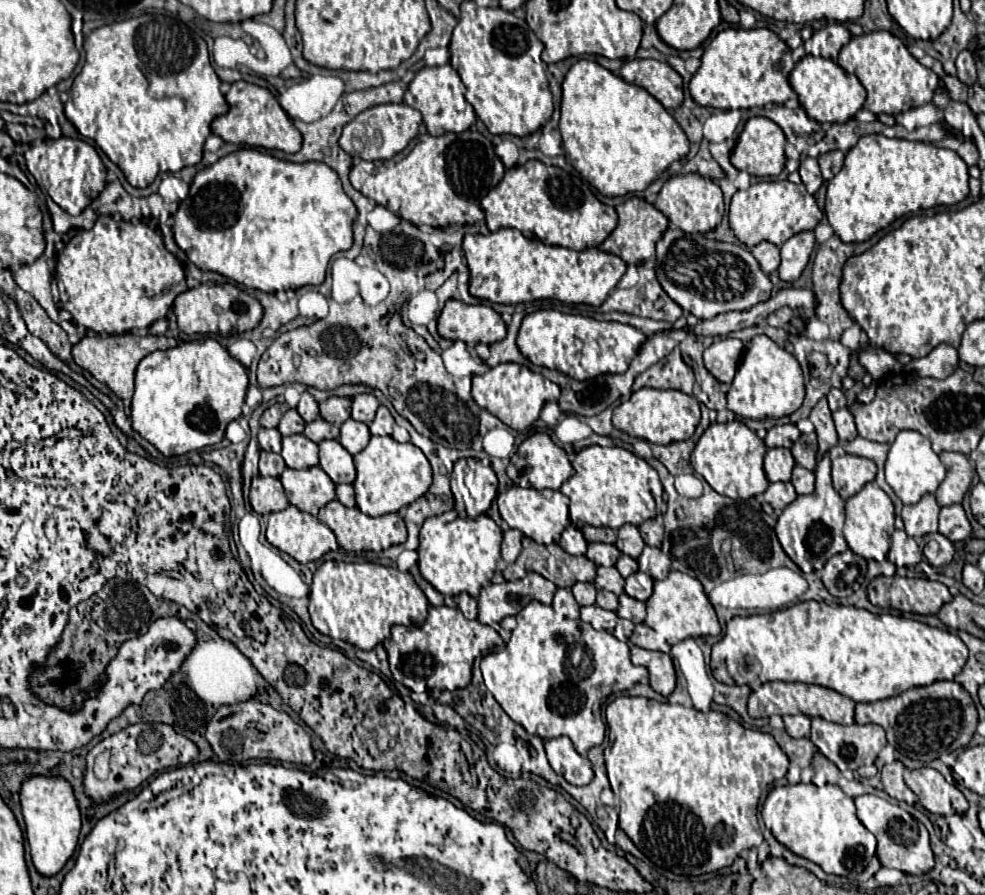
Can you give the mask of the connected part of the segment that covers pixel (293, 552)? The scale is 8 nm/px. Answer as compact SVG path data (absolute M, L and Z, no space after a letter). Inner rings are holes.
M290 505L284 511L270 513L270 519L268 519L268 525L266 525L266 539L268 539L268 543L272 547L280 549L282 553L288 553L298 563L316 561L322 555L326 555L328 551L336 551L338 549L338 543L336 543L334 533L324 523L320 523L316 517L312 517L310 513L300 511L294 505Z

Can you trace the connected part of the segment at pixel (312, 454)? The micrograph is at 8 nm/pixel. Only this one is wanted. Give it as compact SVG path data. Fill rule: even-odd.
M288 435L282 439L282 457L292 469L308 469L318 465L318 445L304 435Z

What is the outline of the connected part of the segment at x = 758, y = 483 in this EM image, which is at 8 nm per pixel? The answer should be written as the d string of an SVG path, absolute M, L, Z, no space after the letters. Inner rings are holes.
M740 421L712 423L696 443L690 463L694 471L700 473L714 491L730 499L750 499L764 493L770 485L762 469L764 453L766 453L764 441L754 431L750 431L744 423Z

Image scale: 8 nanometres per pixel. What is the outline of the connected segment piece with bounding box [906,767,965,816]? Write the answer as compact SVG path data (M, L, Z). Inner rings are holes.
M920 767L906 773L906 785L918 795L924 809L934 815L947 816L956 813L953 800L965 797L955 784L950 784L930 767Z

